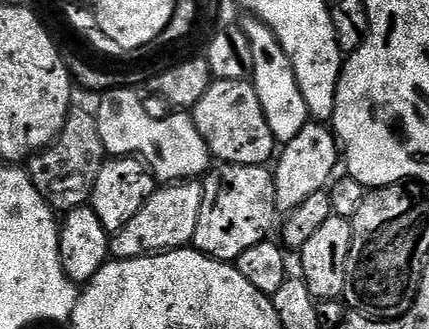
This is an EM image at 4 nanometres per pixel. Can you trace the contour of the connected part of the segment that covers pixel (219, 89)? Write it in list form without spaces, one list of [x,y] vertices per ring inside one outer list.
[[[246,78],[212,81],[209,92],[197,100],[190,115],[216,163],[267,166],[276,157],[277,143],[269,129],[269,120],[265,120],[265,112],[261,112],[254,82]]]

